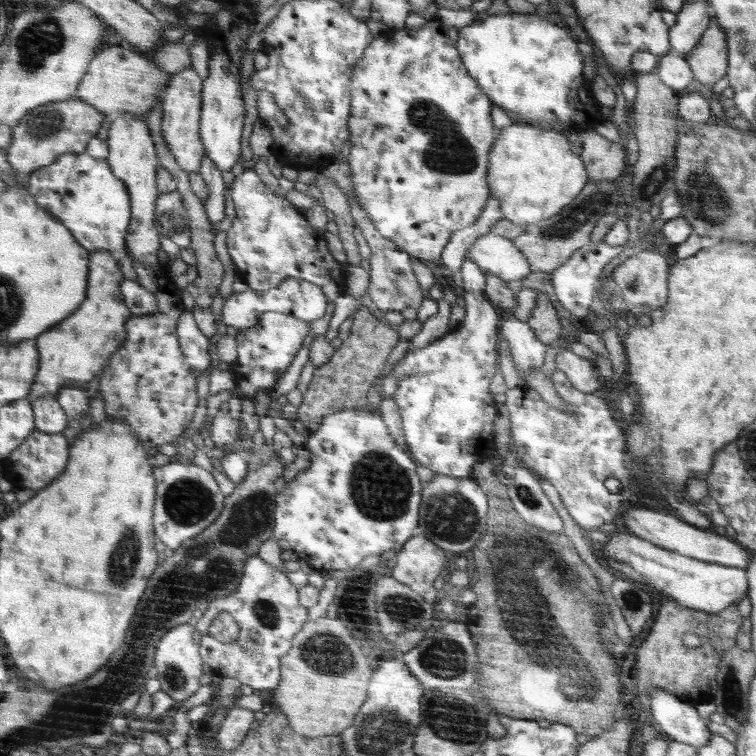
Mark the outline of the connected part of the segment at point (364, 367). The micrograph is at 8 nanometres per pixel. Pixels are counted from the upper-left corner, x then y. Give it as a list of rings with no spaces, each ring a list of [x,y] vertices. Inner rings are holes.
[[[373,309],[359,310],[354,317],[348,338],[336,349],[330,361],[313,371],[313,378],[303,394],[303,401],[297,411],[302,424],[311,434],[318,430],[325,417],[343,411],[344,408],[364,409],[368,404],[368,386],[378,378],[388,360],[392,348],[401,339],[397,328],[391,326]]]

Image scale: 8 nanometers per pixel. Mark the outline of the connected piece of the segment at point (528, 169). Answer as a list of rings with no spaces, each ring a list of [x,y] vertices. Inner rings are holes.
[[[525,121],[512,123],[499,131],[497,140],[489,152],[488,185],[492,192],[490,195],[499,200],[502,218],[520,227],[557,216],[576,200],[589,181],[588,171],[581,155],[572,150],[572,144],[568,144],[562,133],[545,126]]]

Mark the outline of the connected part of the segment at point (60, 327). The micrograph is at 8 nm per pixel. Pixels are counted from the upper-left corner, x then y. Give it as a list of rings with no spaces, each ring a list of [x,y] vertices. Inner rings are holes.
[[[102,250],[92,252],[89,256],[88,296],[76,310],[78,314],[74,312],[74,316],[66,317],[35,338],[40,352],[40,372],[27,397],[31,403],[46,396],[56,398],[66,385],[78,385],[84,389],[88,380],[100,372],[102,364],[109,361],[110,354],[117,353],[128,340],[126,329],[133,313],[126,306],[121,292],[124,276],[118,268],[118,262],[112,258],[112,253]]]

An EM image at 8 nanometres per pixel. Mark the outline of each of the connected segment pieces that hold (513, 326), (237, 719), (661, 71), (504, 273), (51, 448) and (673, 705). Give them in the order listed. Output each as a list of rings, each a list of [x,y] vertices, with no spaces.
[[[510,312],[503,313],[501,335],[510,344],[516,372],[525,378],[531,370],[546,366],[546,358],[550,358],[550,346],[540,342],[528,324],[516,320],[514,316],[506,318],[506,313]]]
[[[234,707],[226,714],[218,730],[218,745],[228,755],[244,741],[250,730],[250,725],[255,721],[255,714],[246,708]]]
[[[671,49],[660,56],[658,66],[654,72],[666,83],[666,86],[679,92],[684,90],[693,79],[693,72],[681,52]]]
[[[496,234],[478,238],[468,249],[464,260],[473,260],[483,273],[494,274],[500,279],[520,281],[531,274],[531,267],[522,252],[509,239]]]
[[[34,430],[34,433],[30,434],[30,437],[6,458],[2,476],[14,485],[14,490],[17,488],[30,488],[36,491],[45,489],[46,485],[54,482],[66,470],[72,446],[73,442],[70,442],[70,438],[66,438],[66,434],[62,432],[49,433]]]
[[[654,688],[651,706],[656,727],[670,740],[691,744],[700,750],[712,738],[707,722],[701,719],[694,706],[678,700],[670,692]]]

